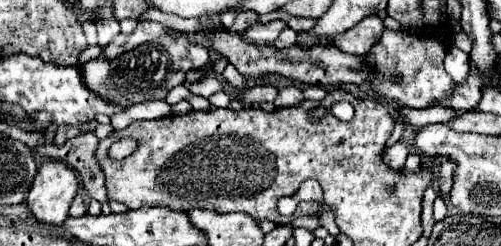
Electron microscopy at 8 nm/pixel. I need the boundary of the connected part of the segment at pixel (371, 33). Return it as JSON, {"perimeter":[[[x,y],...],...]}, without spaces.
{"perimeter":[[[366,16],[354,28],[346,30],[344,34],[336,34],[334,46],[346,54],[362,56],[366,54],[366,50],[370,50],[370,46],[374,46],[382,30],[384,30],[384,24],[380,24],[378,16]]]}

